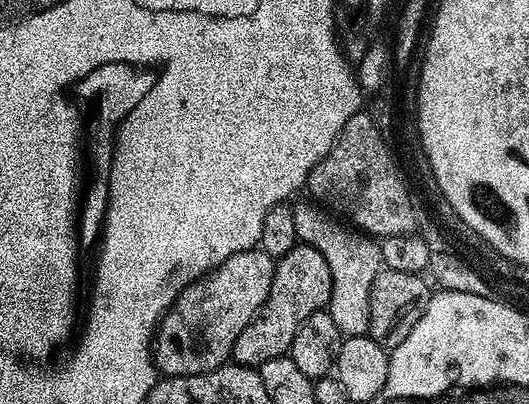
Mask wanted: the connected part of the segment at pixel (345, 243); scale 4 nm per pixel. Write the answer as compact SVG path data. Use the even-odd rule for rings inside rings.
M304 200L293 205L296 235L302 244L315 247L331 269L332 291L327 311L342 336L364 336L370 325L371 283L383 267L380 244L368 234L357 232L335 218L324 206Z

